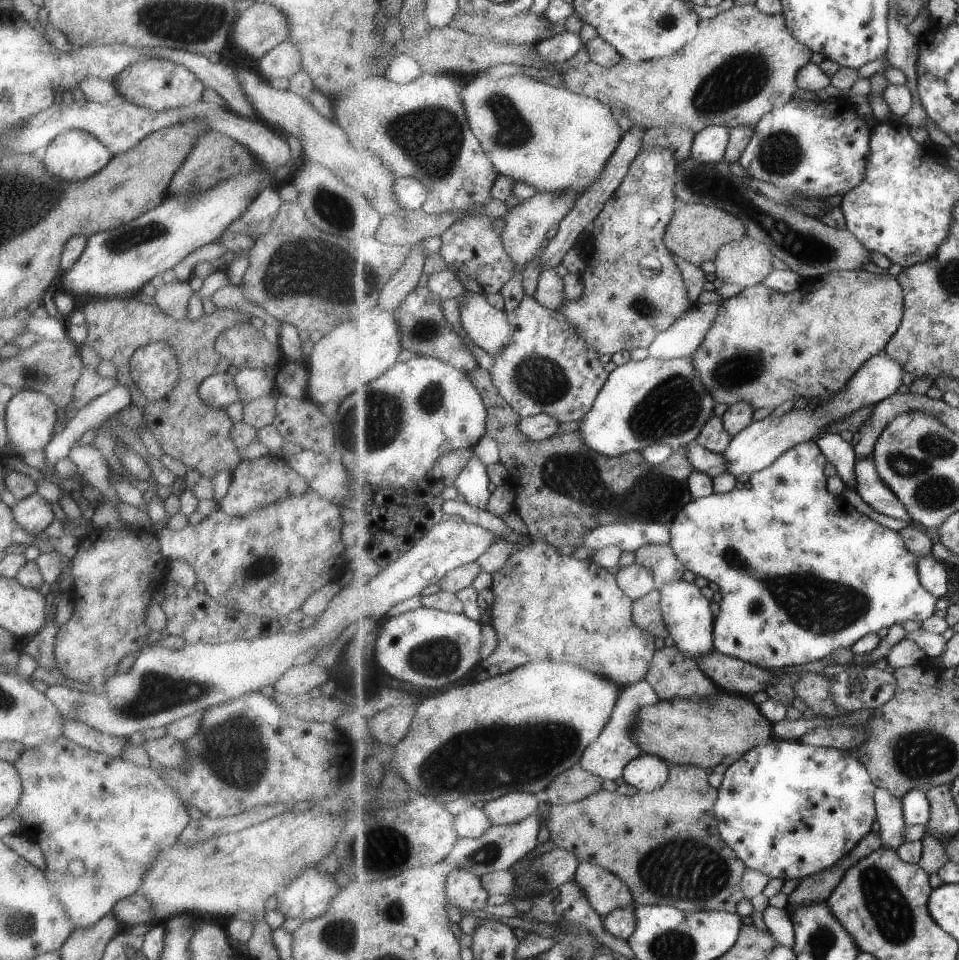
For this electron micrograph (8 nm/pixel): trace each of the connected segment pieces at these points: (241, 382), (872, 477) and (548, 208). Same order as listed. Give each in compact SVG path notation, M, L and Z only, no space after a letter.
M245 368L232 377L241 402L251 402L261 396L271 395L275 388L273 380L267 378L264 370Z
M873 455L858 459L855 474L856 491L875 511L909 523L913 520L907 507L881 478Z
M567 192L567 194L538 193L529 200L521 201L509 210L509 214L505 214L505 226L501 230L501 238L503 238L503 246L505 246L507 254L515 262L515 276L505 282L499 291L499 294L505 298L505 312L508 314L521 304L525 296L522 289L522 271L525 264L533 259L536 252L541 248L541 244L547 238L547 232L554 226L560 225L563 218L575 208L580 197L581 194L575 194L575 192Z

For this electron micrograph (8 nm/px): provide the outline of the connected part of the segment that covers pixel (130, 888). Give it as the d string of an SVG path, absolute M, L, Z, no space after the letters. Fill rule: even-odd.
M63 735L54 739L47 739L34 747L26 748L20 754L20 757L12 762L12 765L15 767L15 770L19 775L21 785L19 800L9 814L12 817L18 816L21 820L21 824L19 824L19 826L17 826L12 832L23 834L23 836L33 841L35 846L39 847L39 850L42 850L42 855L44 856L46 864L45 870L43 871L44 877L47 879L47 882L53 886L53 891L55 892L56 897L64 906L68 921L72 922L72 930L94 925L102 916L105 916L105 914L112 910L112 906L118 900L124 899L125 897L138 892L144 873L147 872L147 869L157 858L160 850L173 846L178 840L179 833L190 821L190 818L187 815L187 810L182 805L180 798L176 797L176 794L173 793L164 783L164 780L160 779L160 774L156 773L150 766L137 766L132 762L123 760L121 757L111 757L105 753L91 751L90 749L73 743L73 741L63 737ZM70 860L81 860L85 868L83 874L74 876L69 873L67 864L69 864Z

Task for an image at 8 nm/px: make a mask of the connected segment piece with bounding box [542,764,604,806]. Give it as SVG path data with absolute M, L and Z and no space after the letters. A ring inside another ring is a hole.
M579 764L559 774L554 782L542 793L549 805L570 804L578 802L593 792L603 788L603 779L590 771L584 770Z

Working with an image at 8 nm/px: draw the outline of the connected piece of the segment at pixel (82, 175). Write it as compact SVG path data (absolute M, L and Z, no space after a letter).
M83 130L57 134L45 149L44 170L63 181L79 181L93 176L112 158L107 146Z

